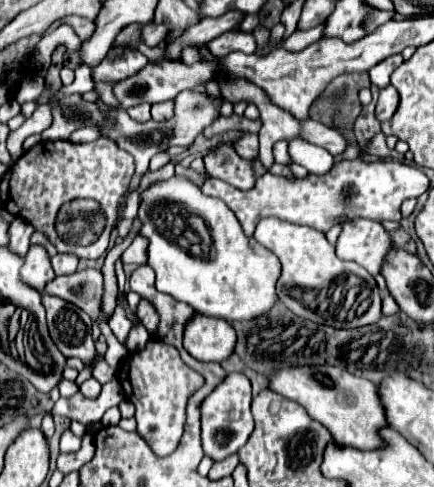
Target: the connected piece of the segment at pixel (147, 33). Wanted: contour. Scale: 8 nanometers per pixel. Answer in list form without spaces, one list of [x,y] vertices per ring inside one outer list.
[[[152,20],[152,22],[148,22],[148,24],[144,24],[144,26],[140,28],[140,38],[142,38],[142,42],[144,42],[146,46],[150,46],[150,48],[160,46],[160,44],[166,42],[166,38],[168,38],[168,26],[166,26],[166,24],[156,24],[156,22]]]

